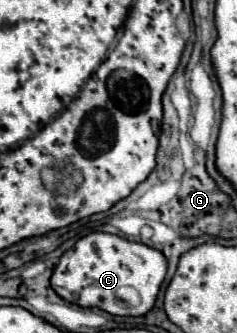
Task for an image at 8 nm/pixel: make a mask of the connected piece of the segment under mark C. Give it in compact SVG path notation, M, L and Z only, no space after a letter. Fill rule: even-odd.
M97 231L63 253L53 271L51 287L59 297L81 307L97 307L111 315L145 315L155 305L165 271L167 259L161 251Z

